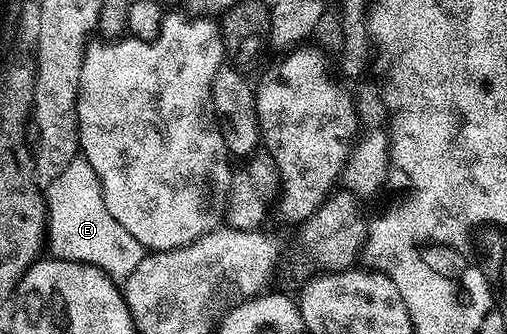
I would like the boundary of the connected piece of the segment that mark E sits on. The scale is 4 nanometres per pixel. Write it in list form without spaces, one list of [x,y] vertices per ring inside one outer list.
[[[84,156],[71,160],[59,178],[47,187],[47,250],[52,257],[65,262],[98,266],[114,280],[129,278],[141,263],[142,246],[111,216],[103,200],[99,176]]]

